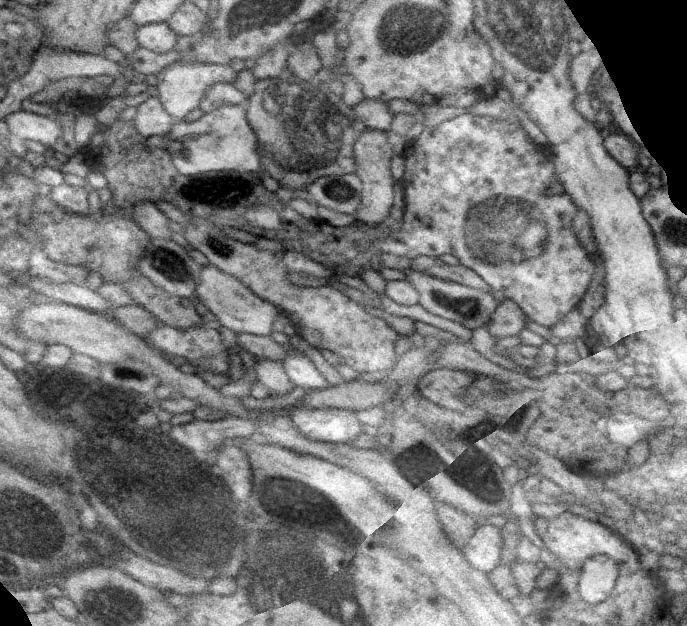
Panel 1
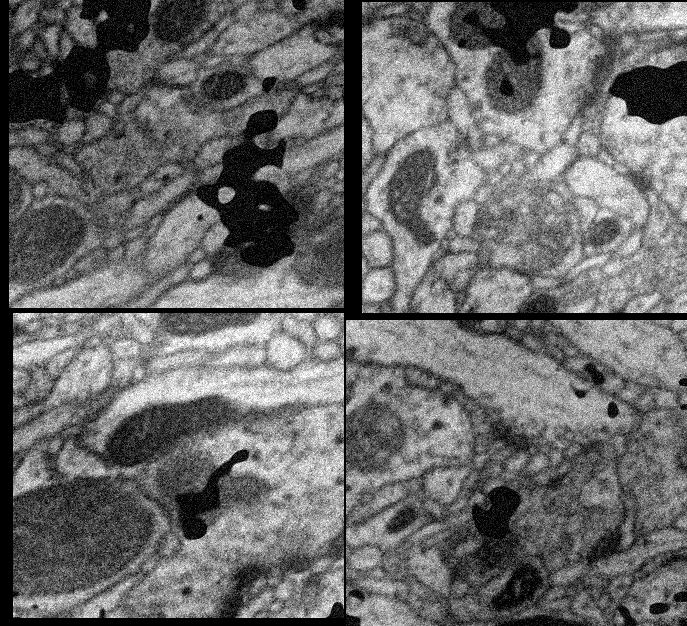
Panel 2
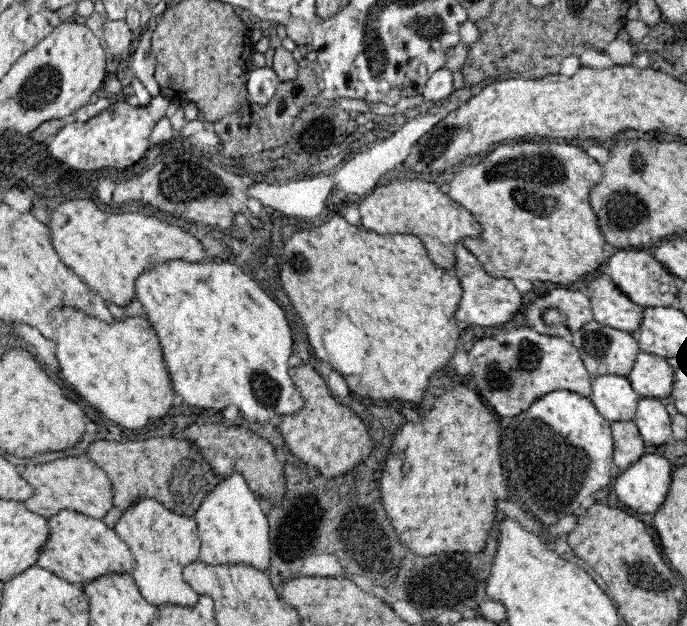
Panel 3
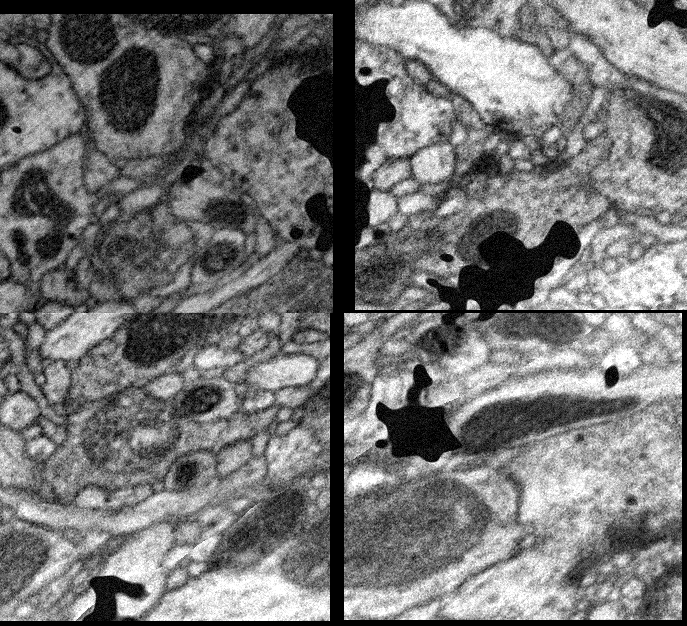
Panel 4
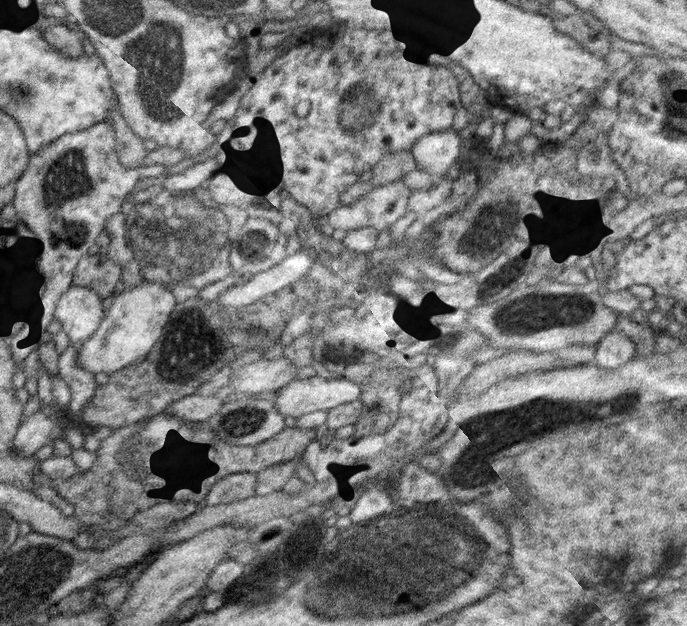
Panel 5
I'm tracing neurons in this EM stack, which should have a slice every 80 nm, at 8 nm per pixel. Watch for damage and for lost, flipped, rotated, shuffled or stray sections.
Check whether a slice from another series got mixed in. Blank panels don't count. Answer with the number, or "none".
3

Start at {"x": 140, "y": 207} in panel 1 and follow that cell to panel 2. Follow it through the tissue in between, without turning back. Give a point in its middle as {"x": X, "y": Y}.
{"x": 177, "y": 71}

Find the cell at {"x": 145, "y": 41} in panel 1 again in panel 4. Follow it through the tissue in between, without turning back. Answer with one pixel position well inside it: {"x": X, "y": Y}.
{"x": 5, "y": 299}

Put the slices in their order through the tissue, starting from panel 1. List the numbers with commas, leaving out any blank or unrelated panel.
1, 2, 5, 4

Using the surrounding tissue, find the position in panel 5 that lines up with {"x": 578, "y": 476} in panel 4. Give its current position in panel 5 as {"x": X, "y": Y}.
{"x": 565, "y": 493}

